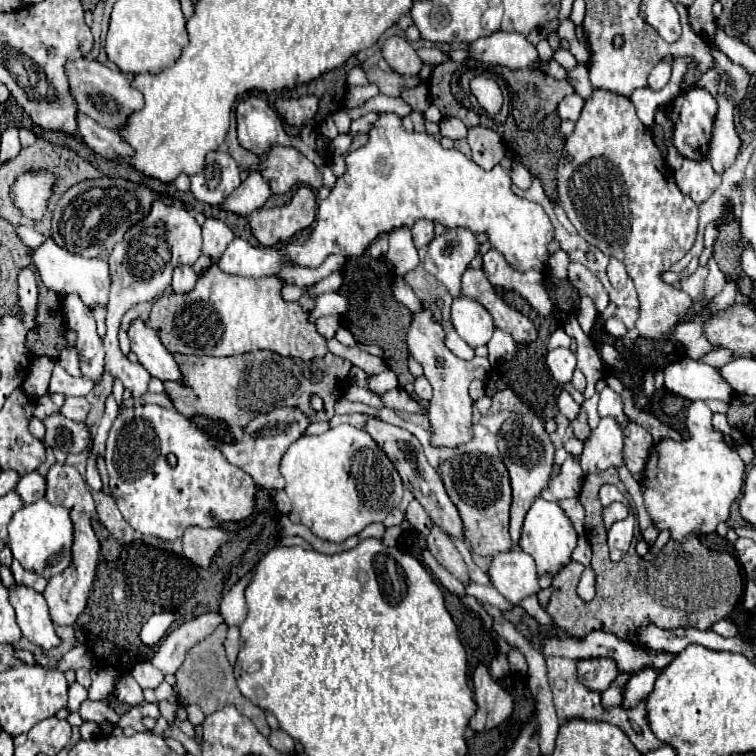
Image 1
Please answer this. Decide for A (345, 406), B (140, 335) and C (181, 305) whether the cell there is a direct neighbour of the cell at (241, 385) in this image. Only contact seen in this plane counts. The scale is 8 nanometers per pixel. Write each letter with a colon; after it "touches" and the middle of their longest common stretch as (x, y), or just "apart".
A: touches (334, 404)
B: touches (179, 370)
C: touches (251, 351)

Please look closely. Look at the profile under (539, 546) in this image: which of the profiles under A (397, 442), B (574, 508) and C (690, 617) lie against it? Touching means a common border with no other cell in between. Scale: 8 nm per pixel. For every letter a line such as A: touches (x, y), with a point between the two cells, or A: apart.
A: apart
B: touches (568, 518)
C: touches (563, 567)

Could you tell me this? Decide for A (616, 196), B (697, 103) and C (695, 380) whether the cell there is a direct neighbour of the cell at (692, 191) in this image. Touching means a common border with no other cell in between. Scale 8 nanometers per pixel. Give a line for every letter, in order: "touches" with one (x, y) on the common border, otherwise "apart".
A: touches (683, 192)
B: touches (695, 159)
C: apart

